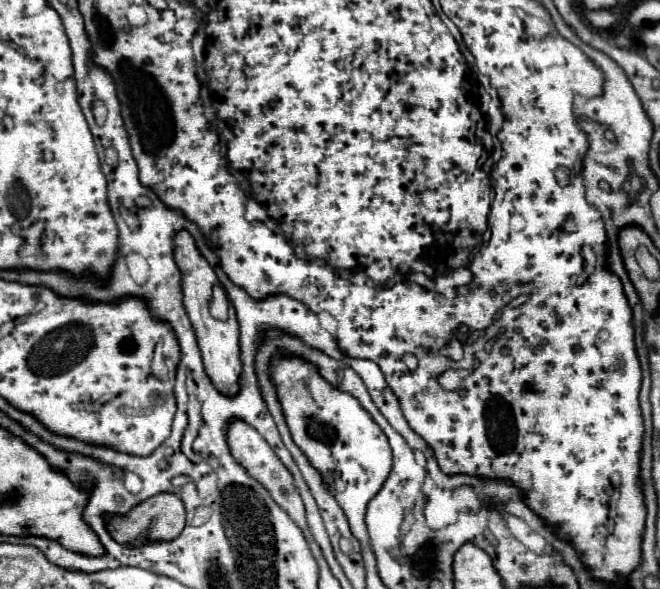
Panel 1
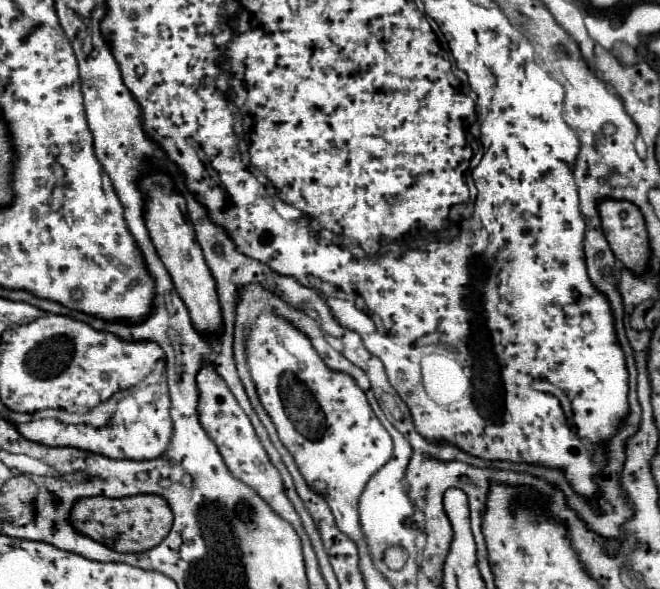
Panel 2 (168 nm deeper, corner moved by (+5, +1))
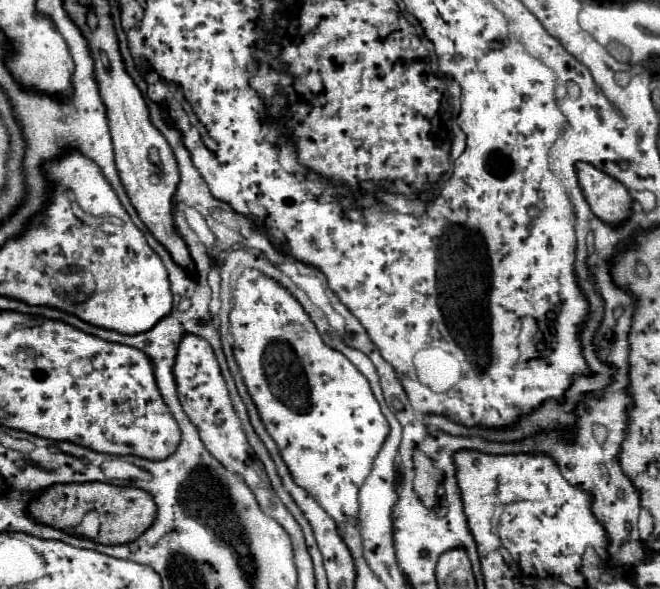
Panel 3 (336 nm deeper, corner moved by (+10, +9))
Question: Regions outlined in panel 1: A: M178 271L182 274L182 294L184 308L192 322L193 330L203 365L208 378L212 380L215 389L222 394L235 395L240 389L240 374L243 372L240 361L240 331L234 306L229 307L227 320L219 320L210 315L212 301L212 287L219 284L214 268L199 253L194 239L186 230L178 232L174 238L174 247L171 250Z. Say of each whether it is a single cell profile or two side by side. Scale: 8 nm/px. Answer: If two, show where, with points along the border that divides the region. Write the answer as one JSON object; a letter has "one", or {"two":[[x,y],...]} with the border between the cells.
{"A":"one"}

